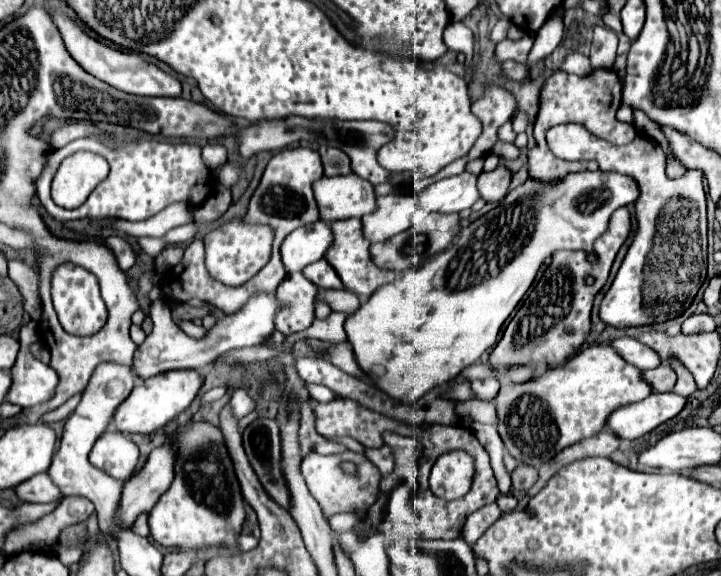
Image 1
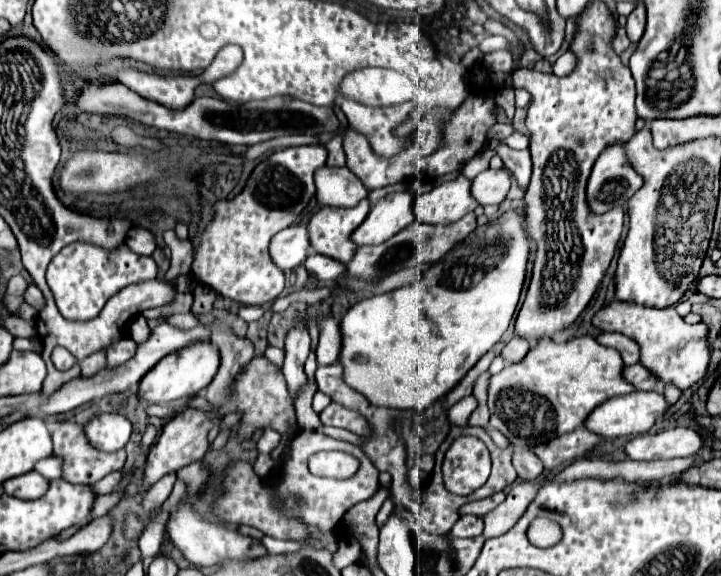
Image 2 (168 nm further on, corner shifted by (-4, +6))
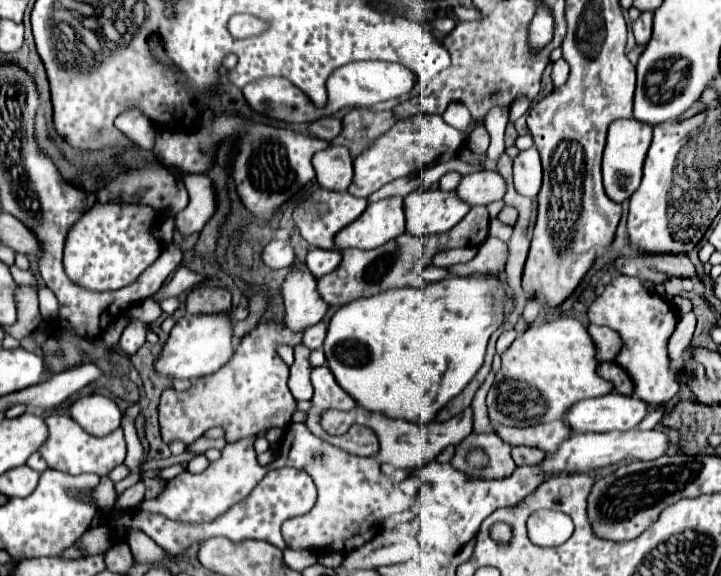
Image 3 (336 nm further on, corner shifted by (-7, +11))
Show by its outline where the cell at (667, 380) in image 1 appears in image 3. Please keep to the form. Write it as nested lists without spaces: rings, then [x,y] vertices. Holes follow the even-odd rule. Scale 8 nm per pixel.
[[[599,363],[597,365],[597,373],[605,381],[611,381],[613,387],[615,387],[615,391],[619,391],[621,395],[631,395],[631,391],[633,391],[631,379],[627,377],[627,373],[619,365],[611,365],[611,363],[603,365],[603,363]]]

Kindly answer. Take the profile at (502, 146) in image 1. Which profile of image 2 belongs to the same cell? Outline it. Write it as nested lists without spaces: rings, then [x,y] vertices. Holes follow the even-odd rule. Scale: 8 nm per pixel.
[[[500,144],[500,146],[496,146],[496,154],[502,158],[504,168],[514,174],[518,184],[522,188],[526,188],[530,182],[530,174],[532,174],[530,152],[528,150],[514,150],[514,148],[508,148],[506,144]]]

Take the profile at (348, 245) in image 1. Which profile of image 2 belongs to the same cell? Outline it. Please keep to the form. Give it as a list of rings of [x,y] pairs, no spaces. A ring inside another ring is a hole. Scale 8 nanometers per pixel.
[[[362,200],[354,208],[320,208],[308,222],[312,248],[318,254],[348,264],[358,248],[350,236],[366,220],[368,212],[368,200]]]

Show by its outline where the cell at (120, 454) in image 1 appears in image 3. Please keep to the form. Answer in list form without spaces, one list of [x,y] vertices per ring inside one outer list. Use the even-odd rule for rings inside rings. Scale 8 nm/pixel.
[[[85,395],[71,403],[69,415],[87,433],[103,437],[121,425],[121,411],[113,399],[105,395]]]

